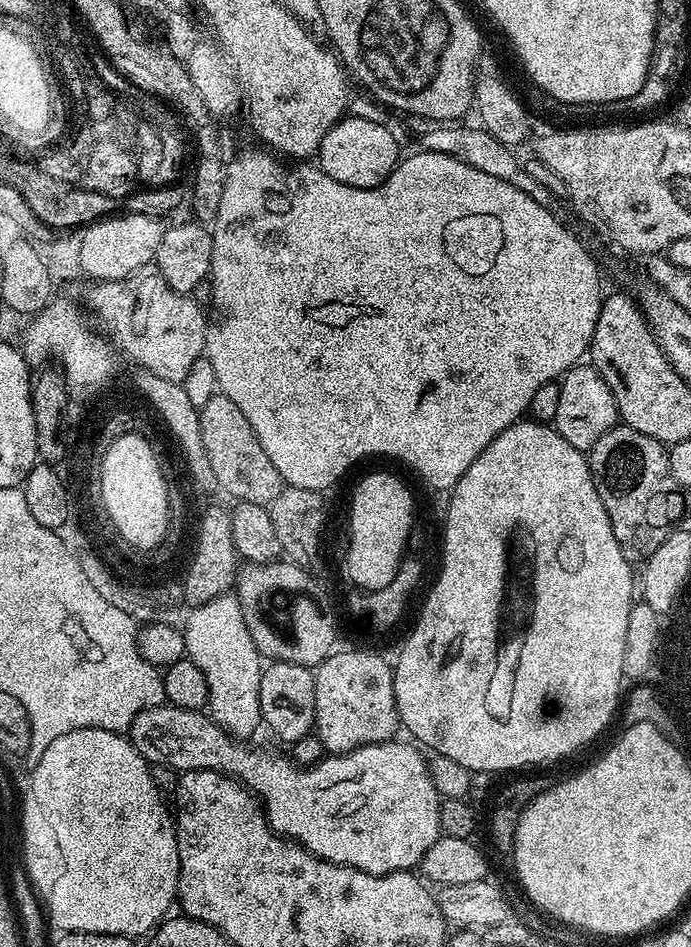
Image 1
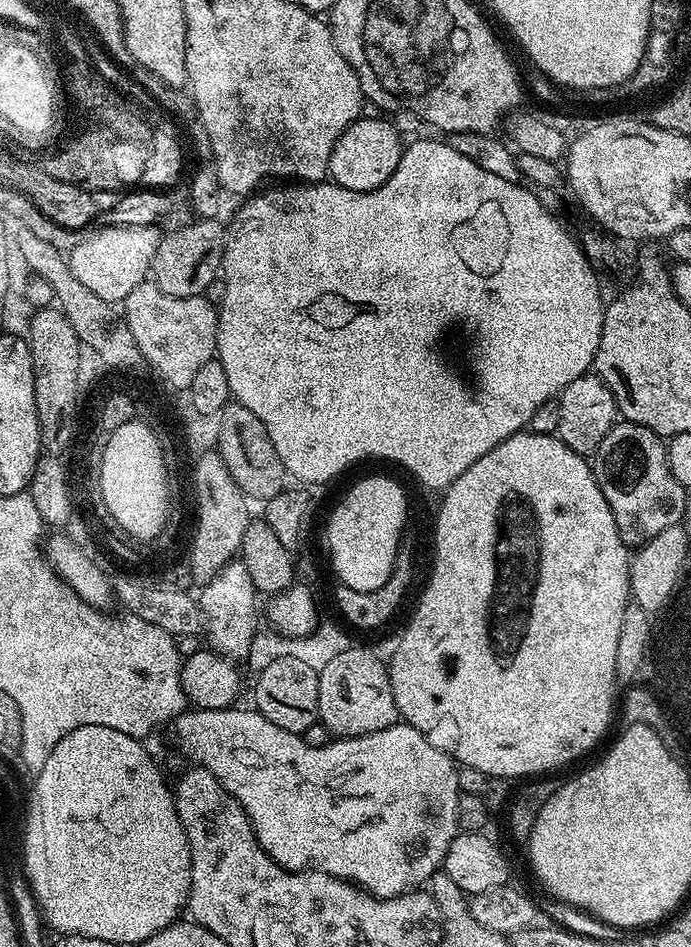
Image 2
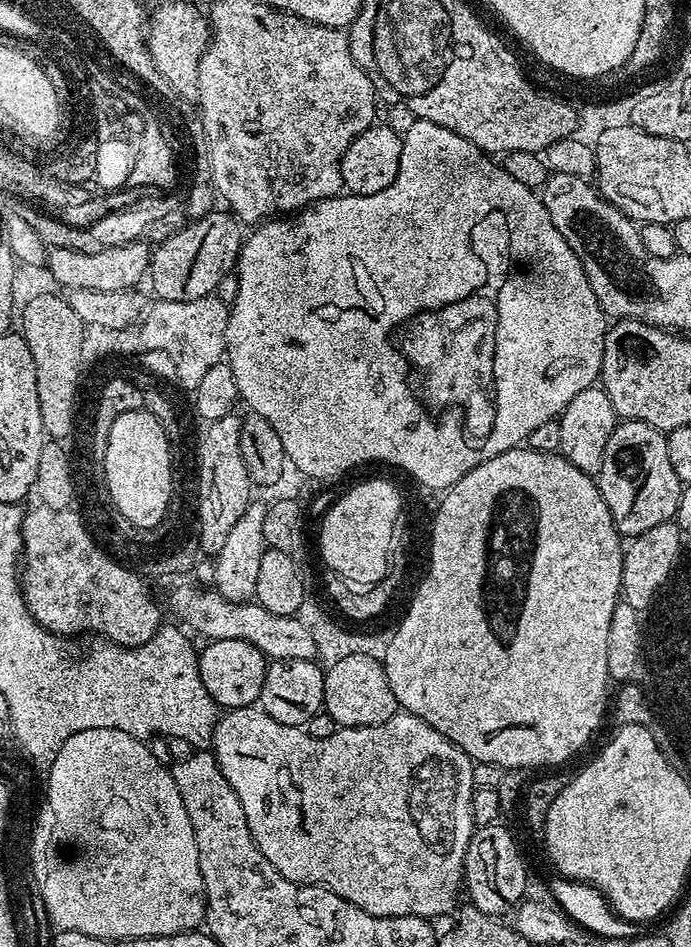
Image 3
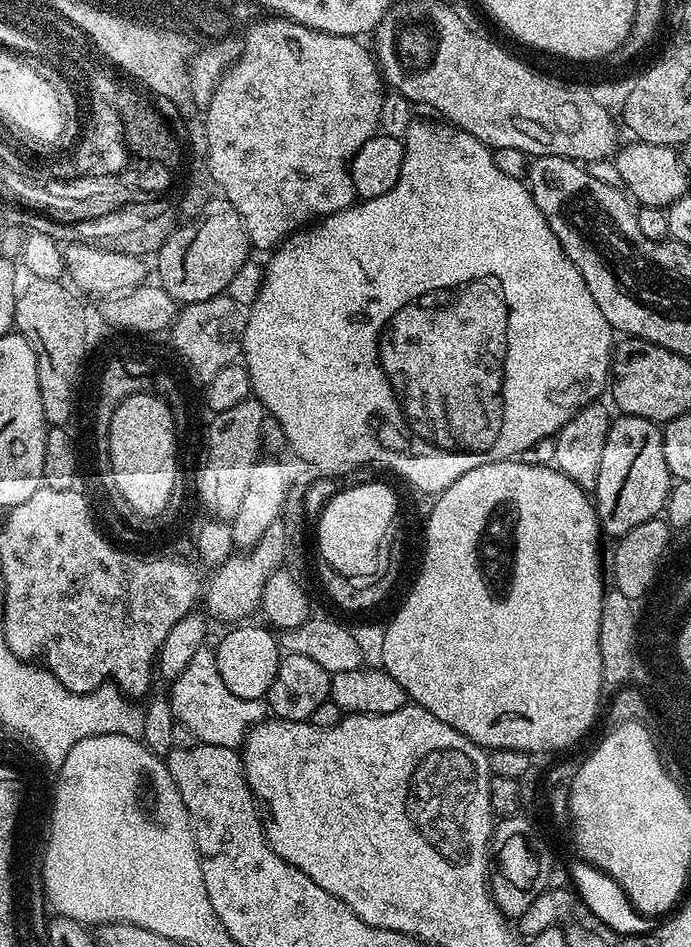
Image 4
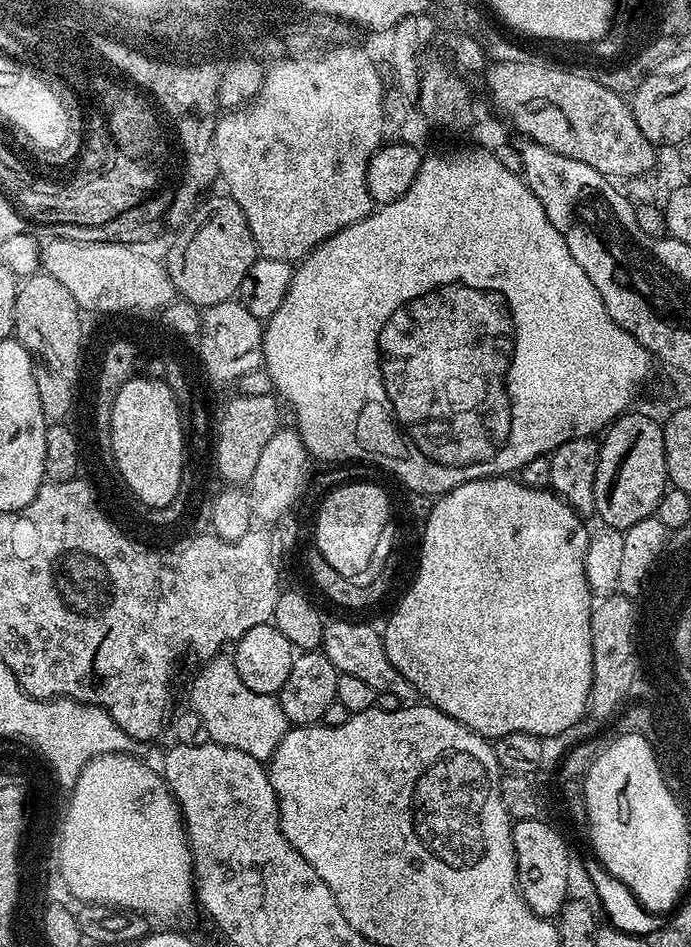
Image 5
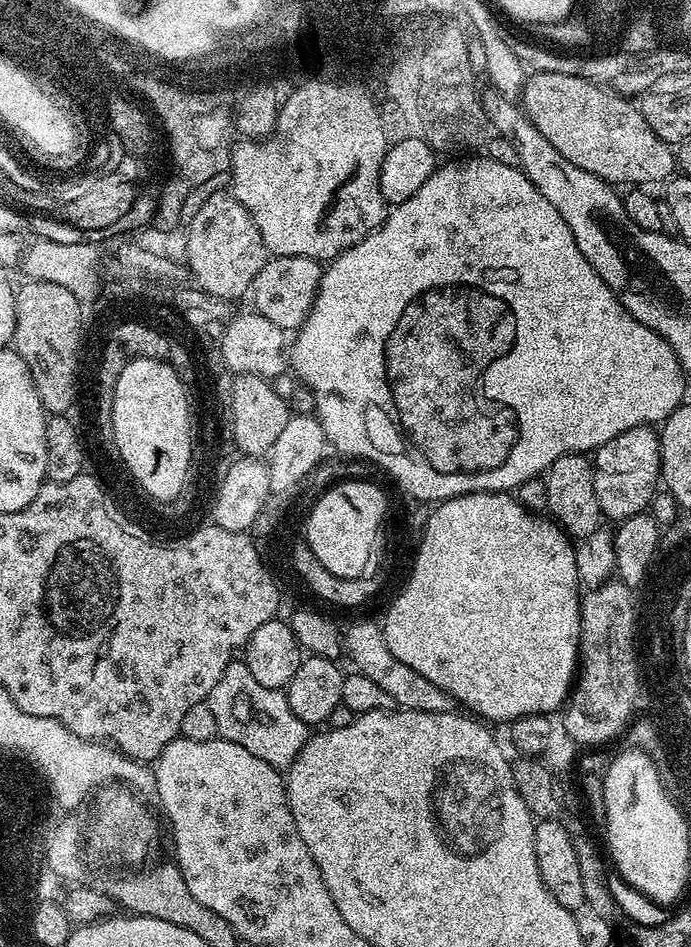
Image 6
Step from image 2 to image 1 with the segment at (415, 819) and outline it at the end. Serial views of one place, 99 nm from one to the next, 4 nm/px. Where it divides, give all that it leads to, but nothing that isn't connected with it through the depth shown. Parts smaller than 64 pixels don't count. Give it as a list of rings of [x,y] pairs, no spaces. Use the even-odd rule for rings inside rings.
[[[167,702],[137,714],[126,735],[138,754],[148,760],[149,765],[170,766],[178,774],[209,768],[223,772],[233,780],[239,780],[253,796],[262,801],[262,811],[268,819],[268,825],[279,836],[296,841],[319,860],[329,860],[375,876],[407,872],[419,865],[426,850],[430,850],[430,846],[434,846],[434,842],[442,834],[442,797],[432,780],[429,761],[426,758],[424,760],[425,753],[415,743],[403,744],[400,738],[362,746],[353,752],[328,754],[316,764],[301,768],[287,755],[279,756],[268,748],[251,748],[248,745],[251,743],[233,738],[229,732],[214,723],[211,715],[203,711],[182,710]]]

